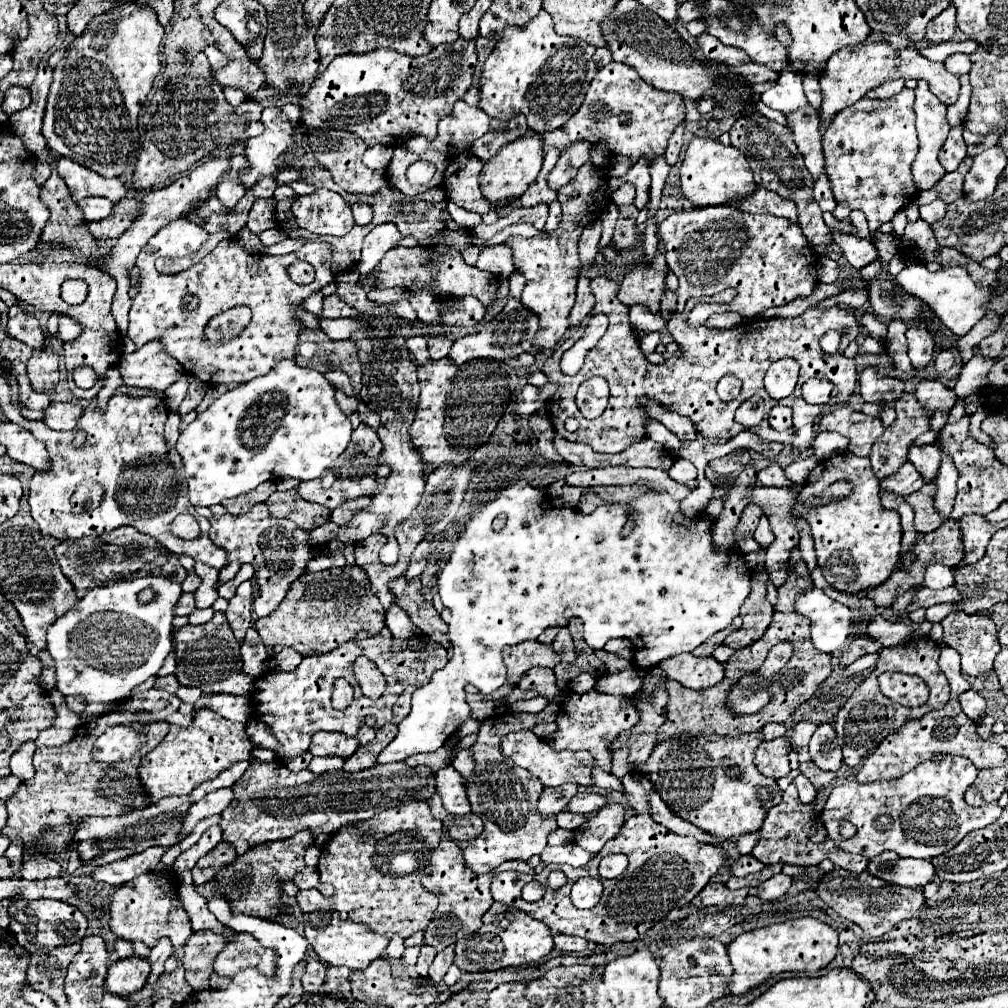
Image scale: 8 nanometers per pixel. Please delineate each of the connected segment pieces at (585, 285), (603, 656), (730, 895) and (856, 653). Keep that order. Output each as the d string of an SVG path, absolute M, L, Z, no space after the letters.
M580 276L578 280L578 290L576 290L576 304L574 308L570 310L570 316L568 316L568 324L570 328L578 326L578 322L582 322L594 308L594 294L590 290L590 280Z
M596 650L596 656L606 664L608 672L620 672L620 670L626 670L630 666L634 666L632 660L626 660L626 658L618 658L616 654L612 652L606 652L606 650Z
M710 882L706 888L702 888L696 894L692 904L700 904L700 906L742 905L746 896L748 896L747 887L740 888L740 890L728 890L722 882Z
M858 636L856 640L850 642L850 648L848 652L842 652L842 658L840 658L840 664L848 666L852 664L856 658L864 656L864 654L870 654L870 652L878 652L882 648L882 644L878 640L872 640L870 636Z

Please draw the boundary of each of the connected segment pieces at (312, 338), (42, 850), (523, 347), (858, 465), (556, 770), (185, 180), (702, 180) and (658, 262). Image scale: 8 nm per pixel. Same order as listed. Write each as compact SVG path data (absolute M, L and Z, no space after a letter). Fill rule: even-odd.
M320 328L300 330L300 342L294 360L302 366L316 368L318 372L328 372L328 368L344 370L358 394L362 388L362 366L358 358L358 344L352 338L330 340Z
M104 714L94 722L88 722L86 726L80 726L76 736L60 746L60 748L38 748L36 756L34 756L34 766L36 766L36 776L32 780L20 782L18 790L6 800L6 808L8 808L8 822L2 830L2 836L10 838L10 840L22 840L24 846L24 854L28 856L46 856L46 854L64 854L70 844L74 842L74 834L76 834L76 826L88 818L88 816L108 816L108 814L124 814L130 810L144 810L152 804L148 792L144 790L144 784L140 782L138 776L138 766L132 766L132 760L128 762L120 762L120 764L96 764L96 760L92 760L92 744L98 738L100 732L96 732L96 724L112 724L118 722L118 716L114 714ZM42 838L42 844L38 846L32 840Z
M510 298L506 302L506 306L502 308L502 312L494 320L486 322L480 332L458 338L454 342L448 358L456 364L470 362L474 358L510 360L510 358L516 358L522 352L532 352L532 348L534 348L532 340L534 340L536 332L538 332L538 316L534 312L530 312L528 308L524 308L524 306L516 306L516 298Z
M850 452L820 460L820 464L810 472L800 496L820 496L826 488L840 480L850 484L852 492L848 496L832 498L828 504L806 508L802 516L812 528L818 566L822 568L826 582L836 590L858 594L890 576L892 566L896 566L900 558L902 526L900 514L880 504L880 482L870 468L870 460L852 456Z
M520 730L520 732L510 732L504 736L504 740L500 742L502 752L514 760L516 766L526 768L528 772L532 772L536 778L540 778L540 782L544 786L556 787L564 783L584 784L590 786L592 778L590 772L596 766L592 756L588 752L570 752L570 750L562 750L556 752L548 746L548 742L540 740L532 730Z
M220 156L220 158L212 158L208 160L206 164L194 168L188 176L182 176L182 178L176 178L170 186L166 188L158 188L158 190L148 190L146 196L142 198L142 206L140 206L140 214L132 220L130 228L116 240L116 244L112 248L106 248L102 250L102 258L100 262L92 262L94 268L100 268L104 272L108 272L110 276L114 276L117 282L116 292L112 302L112 315L117 323L118 332L124 334L126 332L126 326L129 323L130 312L130 296L128 296L128 290L130 290L130 270L134 268L134 262L136 262L136 256L138 252L142 250L142 246L148 242L150 236L154 236L162 226L166 226L170 220L176 220L176 218L188 218L188 214L192 210L196 210L200 204L204 204L212 192L216 190L220 178L224 174L230 172L230 160L228 156Z
M694 136L686 148L680 166L680 184L684 196L694 206L728 204L732 198L740 198L756 190L756 182L748 168L748 160L734 146L724 146L718 140L702 138L702 136Z
M659 242L652 264L636 264L630 268L618 292L618 298L624 306L642 304L652 314L660 314L660 298L666 292L668 276L668 264L664 255L664 244Z

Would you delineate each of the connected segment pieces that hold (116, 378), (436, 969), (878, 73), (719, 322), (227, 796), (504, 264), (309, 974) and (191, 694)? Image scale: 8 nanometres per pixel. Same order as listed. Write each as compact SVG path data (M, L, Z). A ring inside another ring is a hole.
M118 366L109 368L103 378L103 387L97 395L98 404L106 404L114 391L123 385L123 380L118 370Z
M448 946L448 948L444 948L442 952L438 952L438 954L436 954L436 958L434 958L432 966L430 966L428 976L430 976L436 984L438 984L438 982L442 982L444 974L446 974L446 972L448 972L448 968L452 966L452 962L454 962L454 946Z
M866 36L866 40L858 42L856 46L846 46L842 50L838 50L824 66L824 70L820 72L820 88L824 92L824 102L820 106L820 116L832 118L836 112L840 112L840 108L848 108L852 106L856 100L860 100L870 88L878 86L880 82L886 80L908 80L908 78L924 78L928 80L932 92L944 102L944 104L954 104L958 100L958 92L960 92L960 80L958 76L950 74L942 62L932 62L924 56L920 56L920 50L908 46L908 48L894 48L892 44L884 42L884 40L872 40L872 36Z
M724 312L724 314L712 314L706 320L706 326L710 328L732 328L738 326L742 322L742 318L736 312Z
M222 788L222 790L216 790L216 792L206 794L200 802L192 804L190 810L188 810L188 814L186 814L186 818L184 818L184 822L182 822L182 832L180 832L180 836L178 836L178 842L182 842L182 840L194 830L194 826L196 826L200 820L204 820L204 818L208 818L208 816L218 816L218 814L222 814L222 810L224 810L230 802L232 802L232 790L230 790L230 788Z
M484 246L480 256L478 256L476 268L492 272L500 280L510 278L510 274L514 272L510 248L506 248L506 246Z
M310 956L308 966L306 966L306 974L302 976L304 990L306 992L318 992L320 986L324 984L324 980L326 980L326 966L318 958Z
M180 686L178 688L178 692L176 692L176 696L182 700L182 702L192 702L192 704L196 704L196 700L200 698L200 690L198 688L188 688L188 686Z

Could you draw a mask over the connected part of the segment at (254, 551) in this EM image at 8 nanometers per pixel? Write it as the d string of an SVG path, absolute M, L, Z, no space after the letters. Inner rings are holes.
M262 502L254 504L246 514L240 514L240 516L224 514L220 518L212 518L210 524L212 528L208 532L208 538L216 546L228 550L228 560L240 560L242 564L254 566L256 582L260 586L260 592L254 598L256 616L272 614L282 602L284 594L288 592L292 580L304 572L306 562L318 556L316 548L308 548L306 530L300 530L292 520L280 520L270 516L266 504Z

